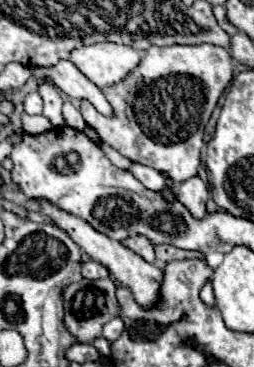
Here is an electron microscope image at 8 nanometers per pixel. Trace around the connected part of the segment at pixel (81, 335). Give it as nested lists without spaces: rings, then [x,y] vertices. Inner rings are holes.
[[[111,278],[105,280],[81,280],[69,284],[63,292],[63,306],[65,306],[65,324],[71,336],[77,342],[91,344],[95,338],[101,336],[101,328],[107,320],[119,316],[119,302],[115,298],[115,284]]]

